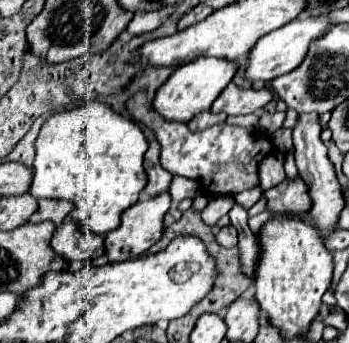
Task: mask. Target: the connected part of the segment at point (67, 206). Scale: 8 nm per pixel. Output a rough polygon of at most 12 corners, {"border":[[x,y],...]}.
{"border":[[39,199],[29,223],[53,221],[61,225],[73,211],[73,203]]}

